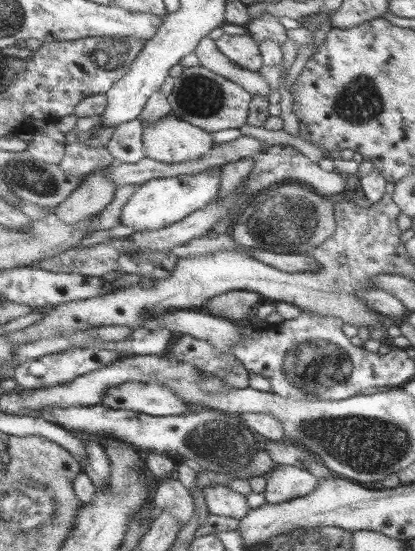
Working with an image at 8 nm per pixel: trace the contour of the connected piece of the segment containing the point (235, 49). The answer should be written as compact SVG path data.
M224 33L214 42L221 53L243 69L259 72L264 65L261 47L249 34L241 36Z

